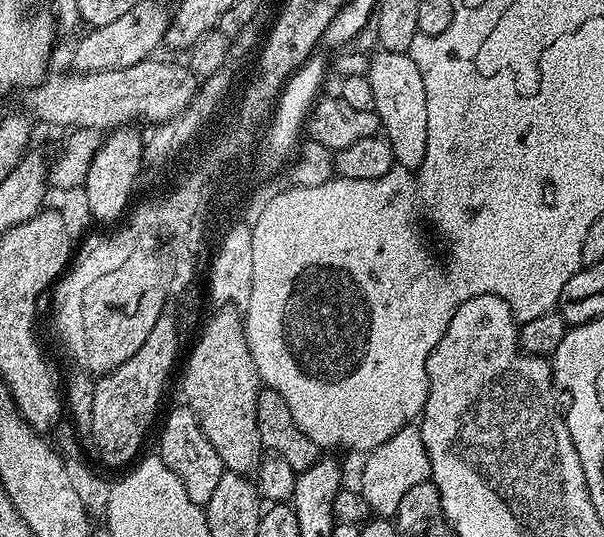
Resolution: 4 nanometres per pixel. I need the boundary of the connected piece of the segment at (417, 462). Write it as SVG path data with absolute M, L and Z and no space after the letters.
M410 425L399 429L383 445L374 447L364 456L365 468L361 471L359 492L366 499L373 513L381 517L396 516L399 501L415 485L426 482L430 478L429 454L421 440L421 432L416 426Z

